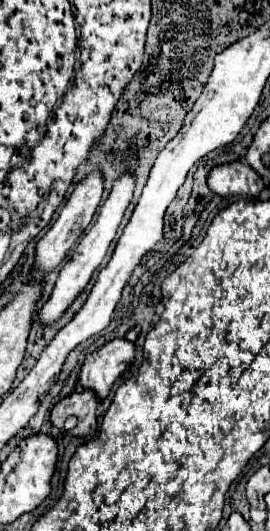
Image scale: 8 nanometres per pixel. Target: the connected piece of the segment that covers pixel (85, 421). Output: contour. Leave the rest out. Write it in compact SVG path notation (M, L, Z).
M84 390L80 394L74 392L74 394L62 398L52 408L50 422L52 422L52 426L64 430L66 418L68 416L76 416L78 424L70 432L64 432L64 434L70 434L70 436L92 436L92 434L96 434L96 408L98 408L98 400L96 400L94 392L90 392L90 390Z

